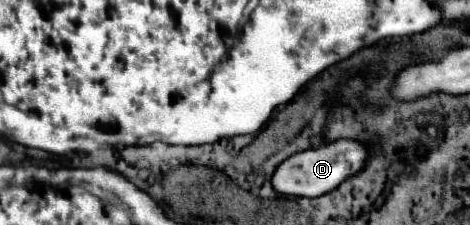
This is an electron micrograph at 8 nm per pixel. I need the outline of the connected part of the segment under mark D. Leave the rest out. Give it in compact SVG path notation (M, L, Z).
M337 140L331 144L321 144L319 148L297 152L289 156L285 162L281 162L271 176L271 186L275 192L283 196L307 196L307 198L323 196L335 190L343 180L359 172L359 168L363 168L365 158L367 158L367 148L359 146L359 142L353 140Z

